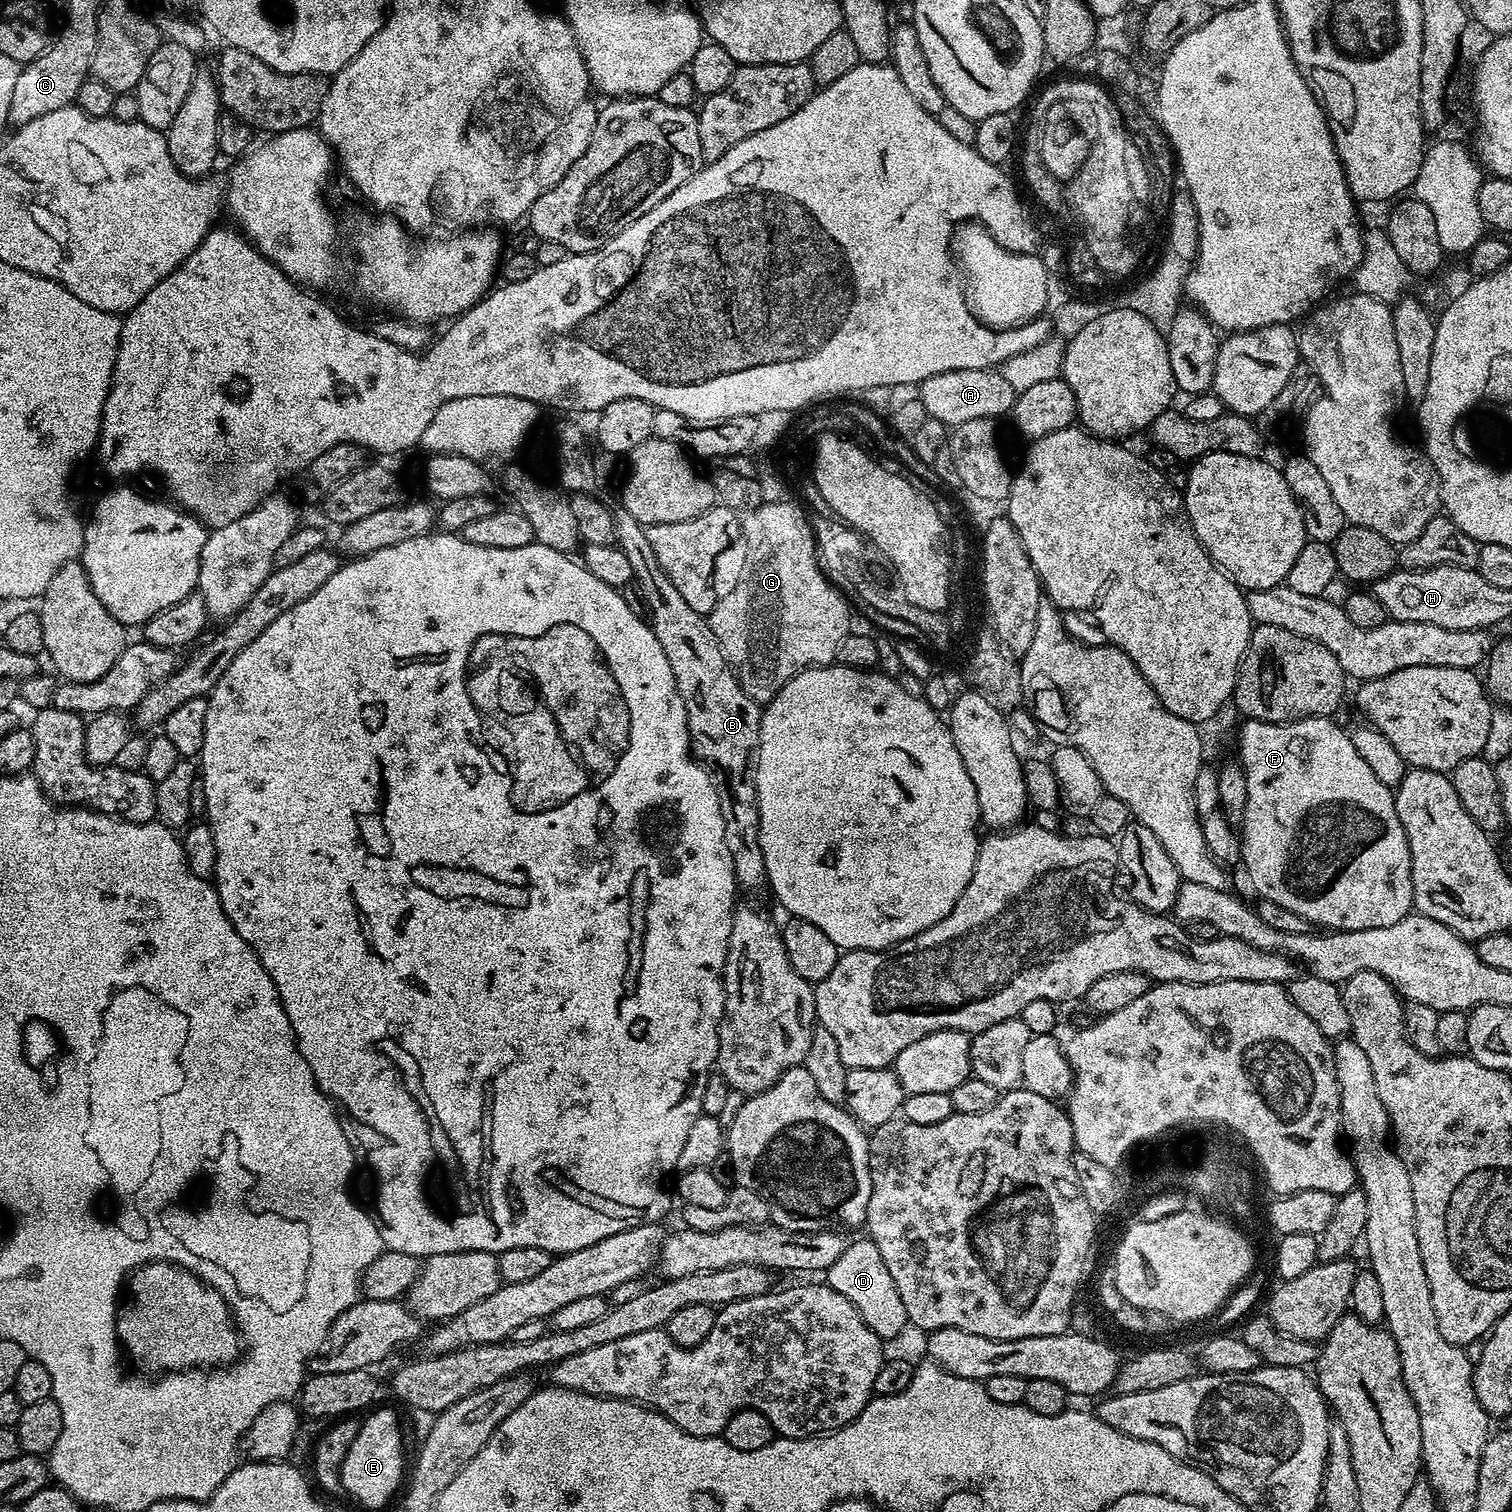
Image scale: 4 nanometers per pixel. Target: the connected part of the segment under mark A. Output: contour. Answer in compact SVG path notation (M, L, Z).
M979 368L978 370L946 370L942 374L934 374L918 385L918 398L922 406L928 411L929 417L940 424L955 426L962 422L970 422L973 418L1001 418L1007 417L1012 411L1018 393L1014 386L1006 382L1000 370Z

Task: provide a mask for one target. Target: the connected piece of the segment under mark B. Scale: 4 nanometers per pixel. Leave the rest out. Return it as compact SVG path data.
M623 510L615 513L616 547L626 554L630 562L630 570L634 583L644 595L647 615L658 642L662 642L662 651L666 654L666 662L670 662L670 670L674 674L674 682L688 715L688 743L693 757L703 767L708 769L712 784L718 794L718 802L722 806L722 822L726 826L726 846L730 846L730 858L734 862L734 874L737 885L744 888L764 888L764 859L760 845L760 815L758 814L758 794L756 793L756 777L754 775L754 757L756 747L760 744L760 714L761 705L742 690L736 673L728 665L728 660L722 654L714 634L710 630L707 619L690 610L690 605L678 594L678 589L670 578L658 566L658 558L654 558L654 549L650 546L650 538L644 533L645 525L640 524L628 512Z

